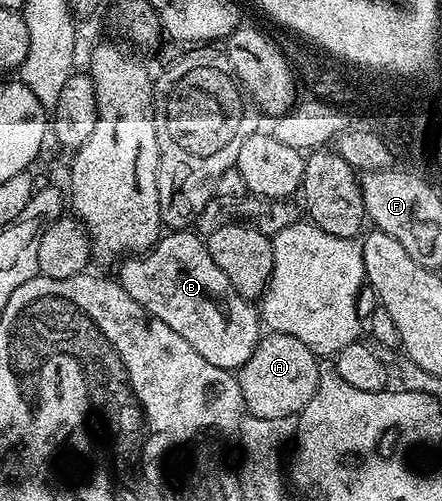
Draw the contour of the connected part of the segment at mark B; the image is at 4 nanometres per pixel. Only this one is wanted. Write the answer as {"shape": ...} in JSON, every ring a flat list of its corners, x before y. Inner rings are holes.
{"shape":[[173,229,162,234,154,247,136,257,124,260,119,274,119,282,130,297,149,315,159,317,163,325,171,325,199,357,219,365,219,369,236,372,255,353,257,343,263,338,262,316,250,300,237,292,235,285,227,281,227,273,215,265,206,240,193,229]]}

